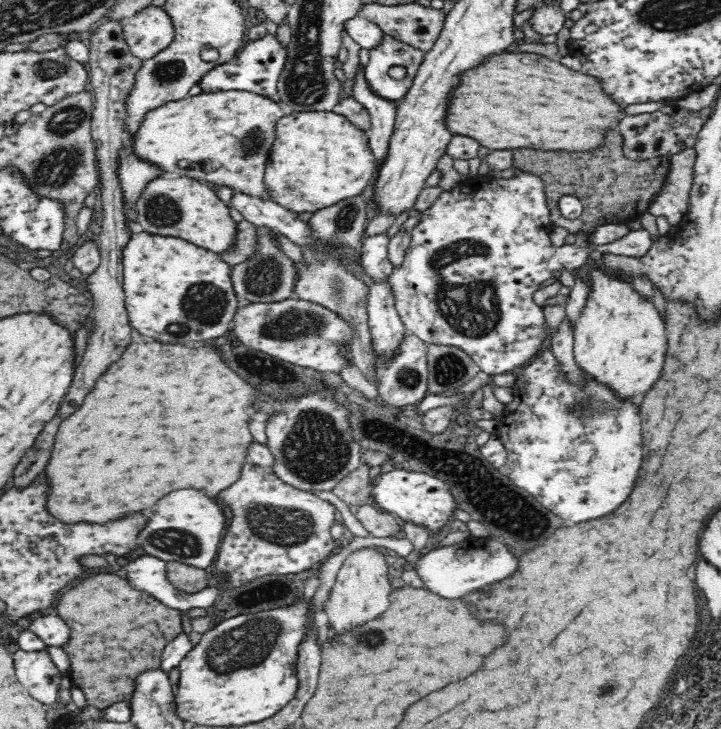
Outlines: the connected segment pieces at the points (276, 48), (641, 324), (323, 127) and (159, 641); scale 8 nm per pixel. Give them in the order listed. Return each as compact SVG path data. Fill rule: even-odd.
M266 33L262 38L243 45L243 49L226 64L213 68L208 75L204 76L205 78L202 79L200 87L204 93L228 90L250 91L258 92L280 101L276 94L276 87L288 55L287 46L281 44L274 34Z
M591 271L593 287L587 303L573 329L573 355L578 368L598 386L606 387L618 402L639 404L640 396L658 382L666 354L666 327L651 302L642 300L631 287L632 282L614 279L605 272Z
M290 111L278 122L276 140L274 140L266 164L264 164L262 186L266 191L266 198L282 208L292 211L296 215L302 214L302 212L313 212L314 214L322 209L333 207L342 200L365 195L371 190L376 180L374 178L376 174L376 161L370 150L367 134L355 124L350 124L345 116L334 111L329 113ZM348 164L354 164L350 168L356 168L352 172L352 176L346 174Z
M98 574L78 584L74 590L62 596L58 604L58 614L62 616L62 620L68 622L72 630L72 638L68 646L63 648L72 661L69 674L71 682L82 690L89 706L102 711L114 704L131 701L134 692L137 691L141 676L145 672L160 669L164 647L183 634L182 611L170 608L158 598L132 588L130 582L114 574Z

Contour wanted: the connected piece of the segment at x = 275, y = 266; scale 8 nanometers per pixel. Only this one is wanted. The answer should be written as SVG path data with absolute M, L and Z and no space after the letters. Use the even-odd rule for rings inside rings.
M260 228L260 248L257 255L233 269L233 285L237 296L251 303L274 302L292 297L291 285L294 284L292 261L270 239L267 228Z

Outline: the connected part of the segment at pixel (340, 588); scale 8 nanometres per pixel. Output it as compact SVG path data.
M378 547L354 550L346 553L342 567L338 570L329 597L323 603L323 610L328 615L330 634L346 634L358 626L366 626L376 620L390 606L389 594L392 586L388 580L391 570L387 564L385 552Z

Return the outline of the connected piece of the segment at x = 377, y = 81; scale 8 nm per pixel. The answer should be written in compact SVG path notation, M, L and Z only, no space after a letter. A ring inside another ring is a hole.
M386 35L378 48L369 50L369 61L363 73L367 88L374 96L398 108L409 94L410 88L413 88L417 70L426 53ZM393 65L407 68L403 80L393 80L388 75L388 69Z

